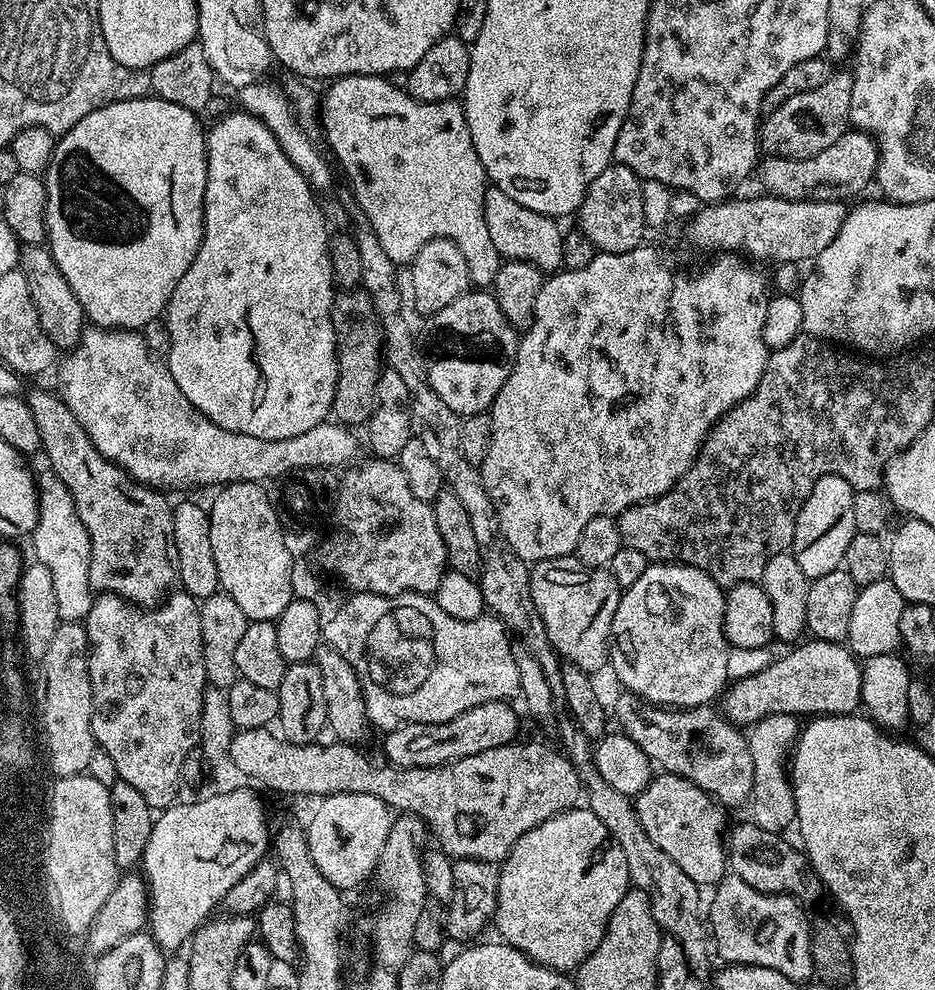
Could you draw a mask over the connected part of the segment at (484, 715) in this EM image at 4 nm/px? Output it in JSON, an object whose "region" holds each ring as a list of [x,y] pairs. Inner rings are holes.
{"region":[[[507,700],[484,702],[450,718],[441,724],[403,724],[401,728],[393,728],[384,740],[384,756],[389,765],[398,768],[437,768],[443,764],[452,764],[456,760],[466,758],[470,754],[482,754],[482,750],[494,750],[503,744],[513,743],[516,736],[516,712]]]}

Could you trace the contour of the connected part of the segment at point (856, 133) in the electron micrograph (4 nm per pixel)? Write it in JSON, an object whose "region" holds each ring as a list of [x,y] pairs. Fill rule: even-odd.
{"region":[[[849,130],[834,142],[834,146],[822,150],[822,154],[814,154],[814,158],[805,160],[787,160],[781,156],[774,156],[765,159],[759,165],[758,176],[764,183],[763,191],[765,193],[781,196],[784,200],[843,200],[847,201],[848,196],[856,196],[863,190],[867,184],[873,183],[876,175],[876,164],[880,161],[880,149],[873,137],[868,133],[859,130]]]}

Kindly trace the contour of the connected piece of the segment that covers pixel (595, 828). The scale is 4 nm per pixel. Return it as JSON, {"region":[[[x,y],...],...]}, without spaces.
{"region":[[[587,806],[570,808],[567,812],[560,812],[546,822],[534,826],[534,830],[524,834],[514,844],[508,852],[508,856],[499,865],[498,871],[500,874],[499,892],[496,895],[494,913],[494,928],[496,924],[496,932],[500,935],[497,937],[512,948],[517,948],[522,955],[529,956],[535,964],[541,964],[543,968],[553,968],[556,972],[565,974],[579,968],[582,962],[586,962],[586,958],[590,958],[590,954],[594,954],[594,950],[598,950],[598,942],[602,942],[604,932],[608,928],[610,914],[614,914],[614,906],[618,906],[618,902],[622,902],[622,898],[628,893],[630,887],[626,854],[622,854],[622,846],[618,846],[618,842],[614,842],[614,838],[606,830],[606,826],[602,826],[602,822],[598,822],[596,815]]]}

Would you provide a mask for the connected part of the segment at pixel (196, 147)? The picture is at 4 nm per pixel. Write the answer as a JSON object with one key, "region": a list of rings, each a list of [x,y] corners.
{"region":[[[149,94],[147,96],[141,96],[139,100],[123,100],[122,102],[114,102],[113,104],[104,104],[98,110],[86,114],[86,118],[82,118],[82,122],[78,122],[78,126],[74,126],[70,131],[63,133],[57,139],[56,149],[48,163],[48,170],[42,176],[44,182],[44,231],[46,233],[46,248],[47,251],[51,252],[54,262],[58,266],[58,270],[62,270],[66,282],[70,282],[70,290],[74,290],[78,302],[84,308],[85,317],[97,328],[143,330],[148,322],[157,319],[167,309],[168,300],[174,294],[178,282],[182,282],[182,274],[186,274],[186,270],[190,270],[190,262],[194,262],[194,258],[198,254],[198,246],[204,237],[204,191],[206,190],[206,174],[208,173],[206,128],[205,125],[200,125],[200,118],[197,113],[186,110],[182,106],[174,106],[174,102],[166,102]]]}

